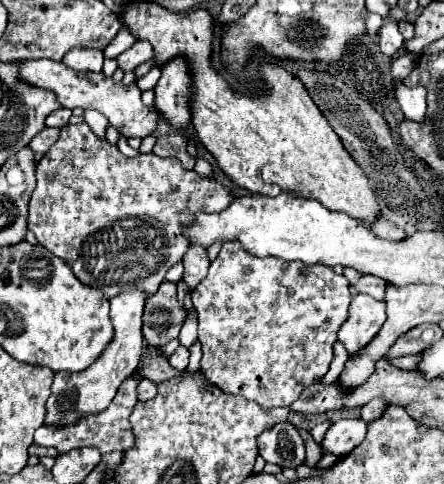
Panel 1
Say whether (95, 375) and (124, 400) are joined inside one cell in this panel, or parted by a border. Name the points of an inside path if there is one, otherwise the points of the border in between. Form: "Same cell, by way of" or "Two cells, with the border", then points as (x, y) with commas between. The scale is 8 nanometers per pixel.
Two cells, with the border (68, 424), (77, 423), (77, 419), (82, 416), (96, 415), (98, 412), (105, 410), (114, 399), (114, 396), (116, 396), (120, 384), (134, 373)

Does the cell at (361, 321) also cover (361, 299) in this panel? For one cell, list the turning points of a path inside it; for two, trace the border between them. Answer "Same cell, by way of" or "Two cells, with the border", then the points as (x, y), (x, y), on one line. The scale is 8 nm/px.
Same cell, by way of (364, 310)

